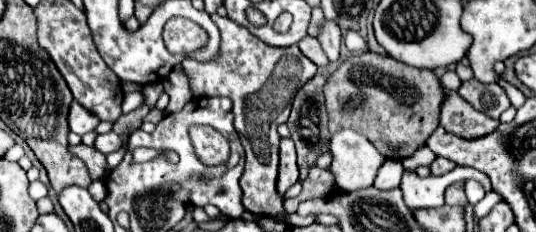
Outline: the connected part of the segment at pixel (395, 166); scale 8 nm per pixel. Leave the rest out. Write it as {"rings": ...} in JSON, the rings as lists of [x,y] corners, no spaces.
{"rings":[[[386,159],[384,167],[379,169],[377,178],[375,179],[375,187],[380,191],[386,191],[386,189],[394,189],[400,185],[400,177],[402,177],[402,163],[400,161],[394,161],[394,159]]]}

